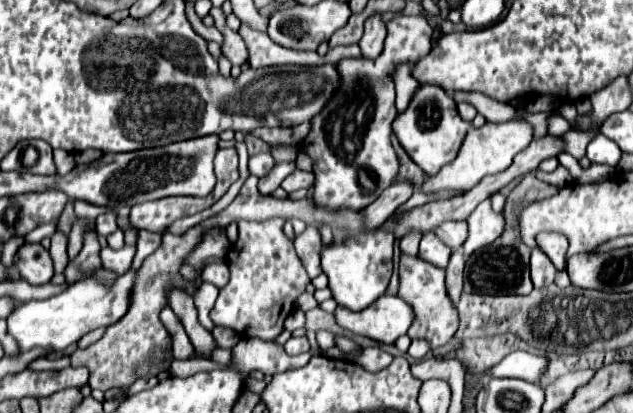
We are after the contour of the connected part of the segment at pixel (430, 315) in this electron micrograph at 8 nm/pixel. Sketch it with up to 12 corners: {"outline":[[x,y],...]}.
{"outline":[[403,254],[397,296],[409,338],[445,346],[459,328],[445,270]]}

